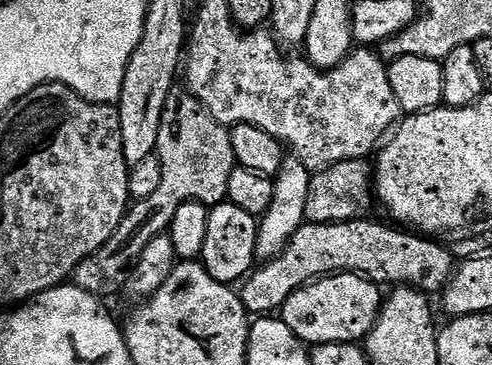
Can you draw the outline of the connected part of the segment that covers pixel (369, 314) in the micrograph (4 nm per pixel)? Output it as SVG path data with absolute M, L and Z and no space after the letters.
M337 273L303 285L283 304L281 319L308 346L321 343L362 342L379 319L381 289L357 273Z

